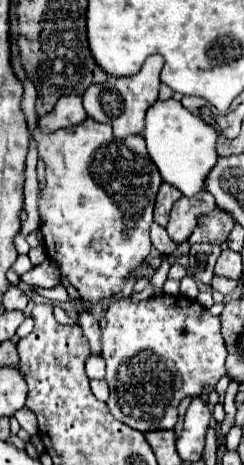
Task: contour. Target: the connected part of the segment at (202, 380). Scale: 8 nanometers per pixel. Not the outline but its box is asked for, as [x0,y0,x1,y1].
[103,296,225,432]

